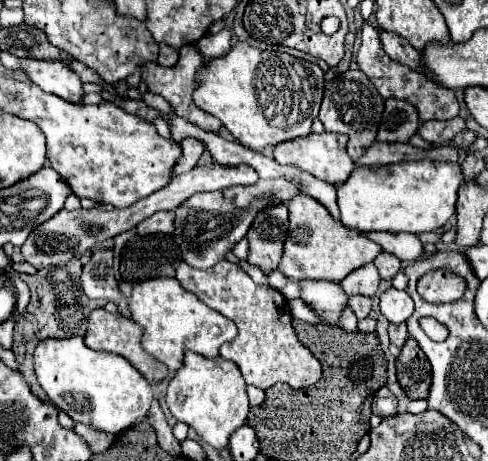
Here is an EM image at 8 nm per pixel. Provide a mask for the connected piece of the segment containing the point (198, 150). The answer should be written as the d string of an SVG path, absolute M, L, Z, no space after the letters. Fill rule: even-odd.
M186 138L180 144L184 148L184 154L182 154L182 164L178 164L178 168L176 168L176 176L182 174L182 172L188 172L190 168L194 168L198 164L200 156L204 154L204 144L196 138Z

